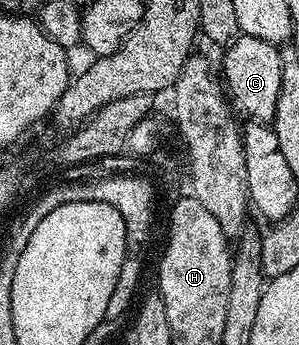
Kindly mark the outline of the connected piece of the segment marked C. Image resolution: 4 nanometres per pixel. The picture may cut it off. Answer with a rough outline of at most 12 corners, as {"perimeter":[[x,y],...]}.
{"perimeter":[[238,34],[219,63],[236,110],[272,124],[281,47]]}

